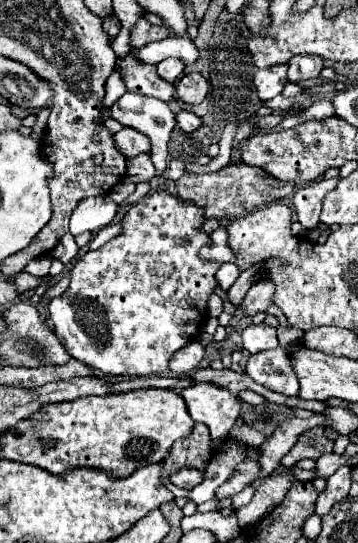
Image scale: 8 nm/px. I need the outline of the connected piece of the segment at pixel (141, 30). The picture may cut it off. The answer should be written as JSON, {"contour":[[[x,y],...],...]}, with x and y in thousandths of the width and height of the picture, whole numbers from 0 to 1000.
{"contour":[[[394,33],[383,41],[383,48],[366,55],[366,85],[372,88],[394,88],[399,81],[416,81],[416,77],[433,77],[433,74],[455,74],[466,66],[472,66],[472,55],[461,48],[427,48],[405,33]]]}

